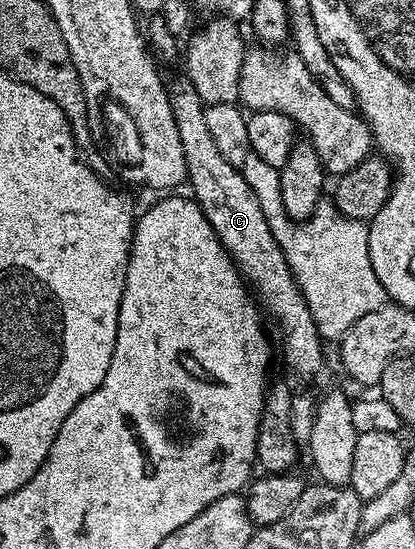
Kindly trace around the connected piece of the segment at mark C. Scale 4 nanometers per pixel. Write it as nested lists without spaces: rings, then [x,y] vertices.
[[[189,85],[170,92],[170,107],[174,123],[181,138],[181,149],[185,153],[187,183],[190,192],[209,219],[219,241],[226,247],[232,261],[239,266],[240,274],[249,282],[258,304],[275,319],[283,339],[281,351],[288,367],[305,381],[323,385],[330,381],[331,371],[323,355],[323,340],[313,323],[303,293],[288,267],[280,245],[269,231],[268,221],[254,195],[253,189],[244,181],[242,172],[221,156],[221,151],[210,138],[205,122],[206,106]]]

